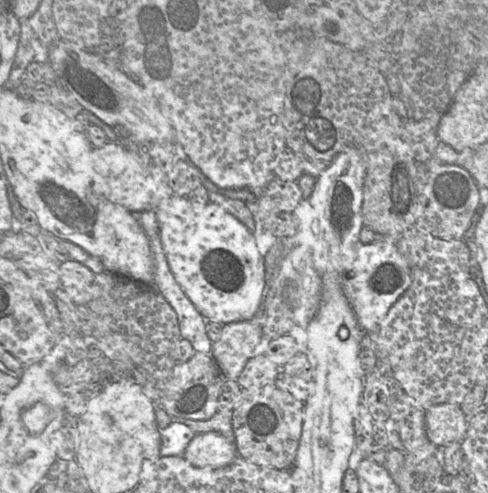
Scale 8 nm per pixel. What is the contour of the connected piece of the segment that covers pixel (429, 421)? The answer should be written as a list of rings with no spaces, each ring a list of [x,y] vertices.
[[[436,404],[426,410],[425,428],[429,440],[442,449],[463,440],[468,428],[468,417],[458,404]]]

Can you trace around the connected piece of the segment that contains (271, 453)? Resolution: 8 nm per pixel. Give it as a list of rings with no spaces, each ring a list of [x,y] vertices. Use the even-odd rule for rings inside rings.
[[[276,382],[270,383],[260,388],[242,389],[239,402],[237,403],[237,405],[232,411],[232,426],[233,426],[233,431],[235,435],[235,445],[236,445],[238,456],[246,459],[247,461],[251,463],[257,464],[261,467],[273,468],[276,470],[291,471],[296,455],[297,455],[299,441],[300,441],[301,433],[302,433],[302,426],[303,426],[303,420],[304,420],[304,405],[305,405],[305,402],[297,400],[289,391],[282,390],[278,386],[278,383]]]

